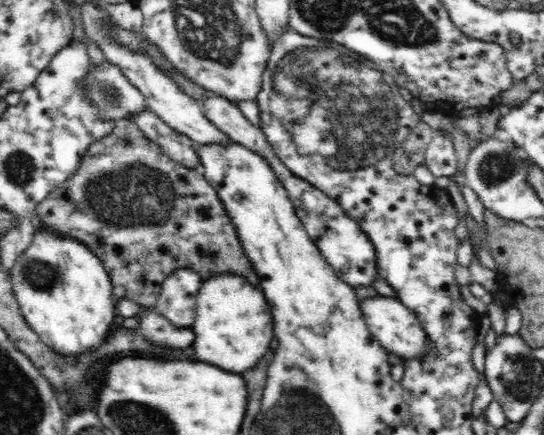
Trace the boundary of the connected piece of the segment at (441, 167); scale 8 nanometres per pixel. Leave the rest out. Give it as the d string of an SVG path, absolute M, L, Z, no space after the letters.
M435 131L427 150L425 150L425 165L437 177L451 177L457 172L457 155L452 138Z

